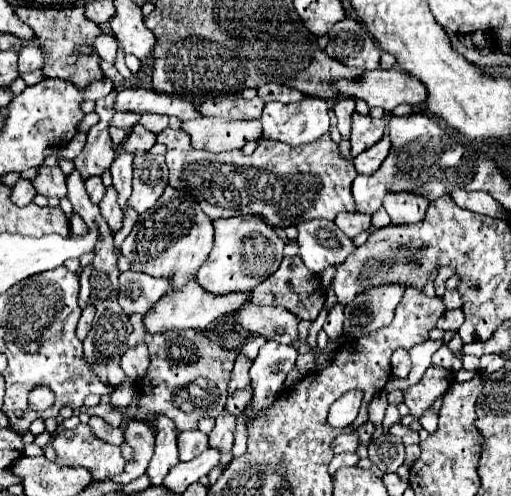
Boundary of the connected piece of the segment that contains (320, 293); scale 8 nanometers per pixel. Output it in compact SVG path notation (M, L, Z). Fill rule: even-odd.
M292 256L292 258L284 258L280 268L270 276L266 278L260 286L256 286L252 290L252 296L250 296L250 302L258 304L258 306L282 306L282 308L288 308L290 312L294 312L300 320L316 320L320 308L324 306L324 300L326 300L326 292L320 284L320 278L310 272L300 256Z

